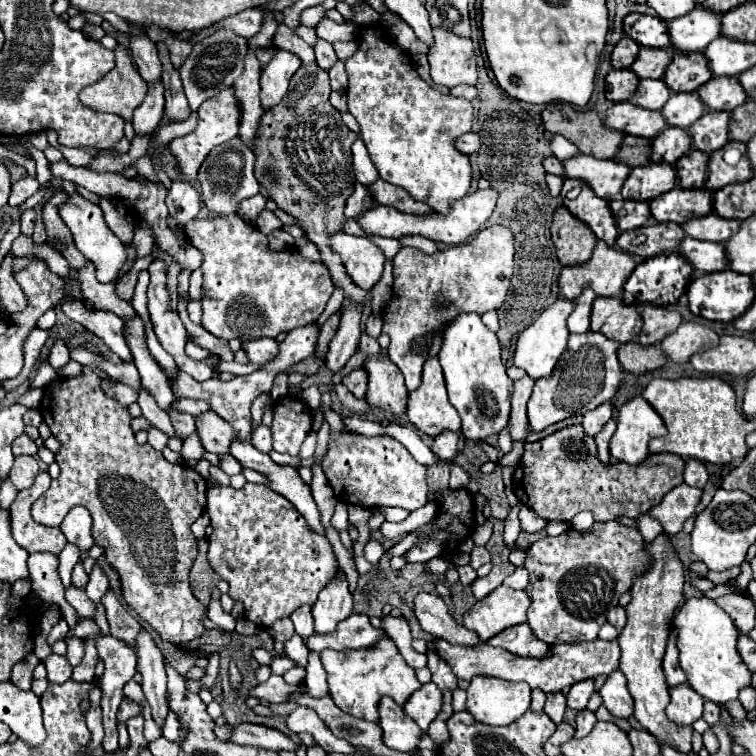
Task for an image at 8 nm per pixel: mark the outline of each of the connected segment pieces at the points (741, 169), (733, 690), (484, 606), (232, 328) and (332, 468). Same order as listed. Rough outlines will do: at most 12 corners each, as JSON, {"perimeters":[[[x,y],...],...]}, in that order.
{"perimeters":[[[732,142],[742,152],[736,166],[722,160],[724,150],[712,152],[704,188],[714,192],[728,184],[754,178],[746,144]],[[714,600],[672,618],[690,686],[716,704],[752,682]],[[500,586],[476,602],[464,626],[490,640],[526,622],[526,590]],[[236,214],[196,218],[202,322],[240,342],[318,320],[322,262]],[[340,434],[322,462],[336,498],[426,504],[426,466],[392,436]]]}

